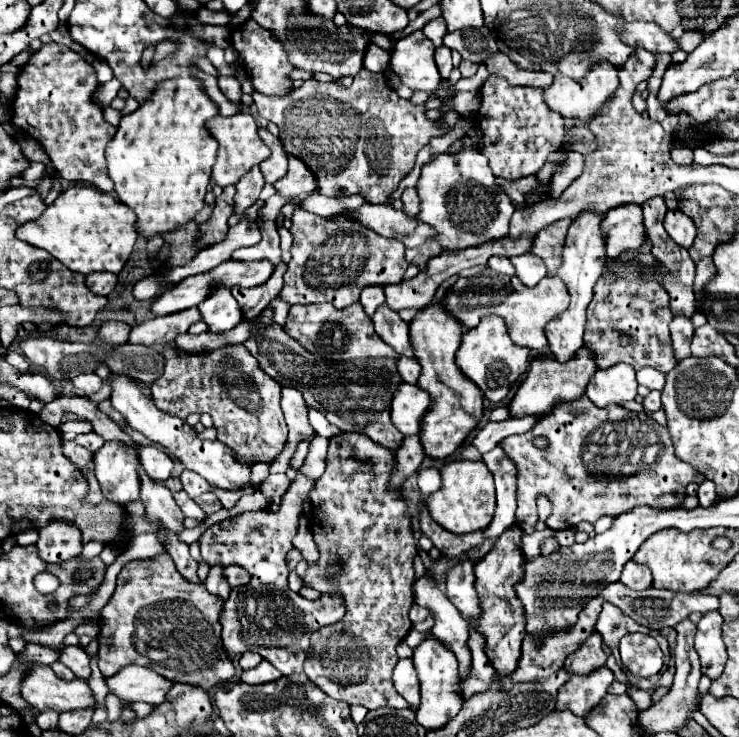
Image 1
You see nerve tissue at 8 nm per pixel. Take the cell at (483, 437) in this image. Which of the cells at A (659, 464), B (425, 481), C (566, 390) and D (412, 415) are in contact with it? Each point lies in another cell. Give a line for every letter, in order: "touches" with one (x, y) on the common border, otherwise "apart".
A: touches (518, 433)
B: apart
C: touches (524, 416)
D: apart

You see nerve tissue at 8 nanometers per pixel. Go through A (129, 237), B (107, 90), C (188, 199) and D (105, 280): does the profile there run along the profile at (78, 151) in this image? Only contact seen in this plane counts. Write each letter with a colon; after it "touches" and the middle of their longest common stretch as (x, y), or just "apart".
A: touches (95, 188)
B: touches (94, 98)
C: touches (105, 163)
D: apart

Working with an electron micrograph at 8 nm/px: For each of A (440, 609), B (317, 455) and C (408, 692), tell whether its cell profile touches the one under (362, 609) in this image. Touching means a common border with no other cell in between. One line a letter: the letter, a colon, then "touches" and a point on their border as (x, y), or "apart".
A: touches (412, 592)
B: touches (325, 459)
C: touches (395, 687)

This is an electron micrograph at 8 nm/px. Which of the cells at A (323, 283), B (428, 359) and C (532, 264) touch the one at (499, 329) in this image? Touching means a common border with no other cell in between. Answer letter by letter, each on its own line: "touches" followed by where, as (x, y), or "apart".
A: apart
B: touches (464, 373)
C: apart

